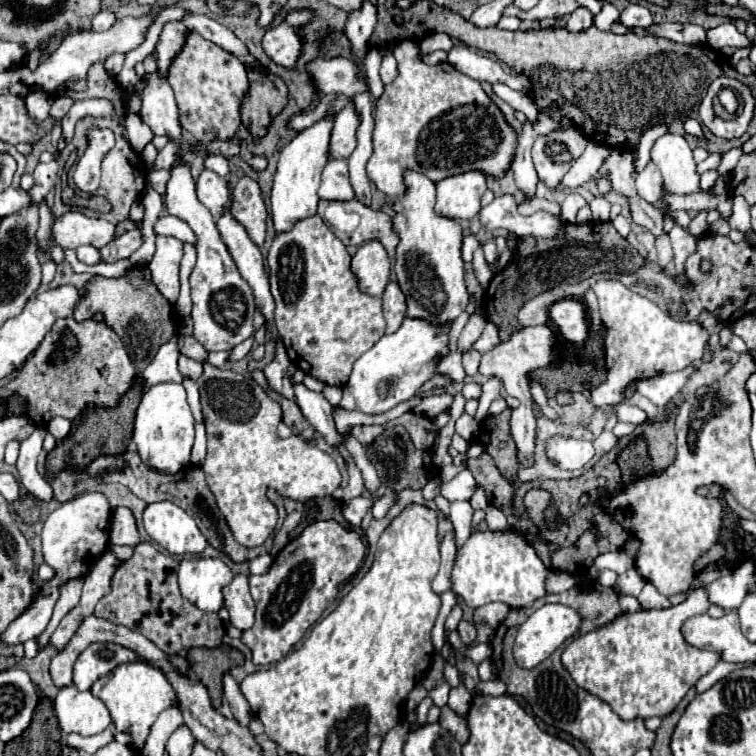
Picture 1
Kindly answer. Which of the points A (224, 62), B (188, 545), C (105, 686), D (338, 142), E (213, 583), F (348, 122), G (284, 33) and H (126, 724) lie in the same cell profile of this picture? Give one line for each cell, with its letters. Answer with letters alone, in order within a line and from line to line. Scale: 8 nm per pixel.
A
B
C H
D F
E
G

